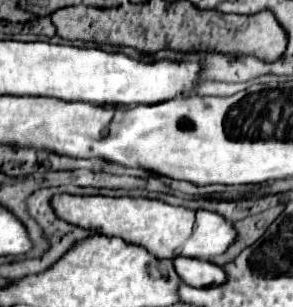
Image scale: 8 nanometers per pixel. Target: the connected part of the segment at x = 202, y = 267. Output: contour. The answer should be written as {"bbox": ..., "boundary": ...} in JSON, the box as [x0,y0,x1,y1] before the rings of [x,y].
{"bbox":[174,257,226,287],"boundary":[[[176,257],[174,269],[178,269],[178,277],[182,277],[182,283],[190,287],[210,287],[226,281],[226,273],[222,271],[222,267],[200,259]]]}

